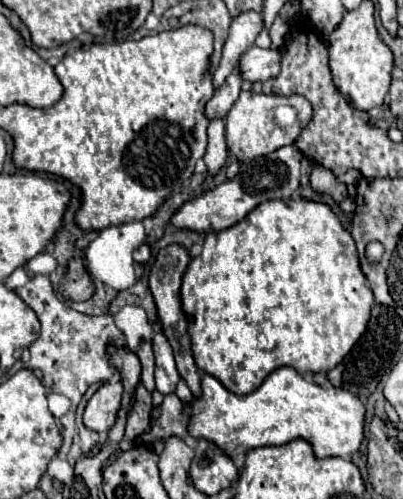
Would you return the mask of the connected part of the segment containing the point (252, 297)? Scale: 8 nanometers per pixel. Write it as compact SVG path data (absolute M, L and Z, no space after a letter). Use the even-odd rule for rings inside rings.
M300 198L300 200L266 200L266 202L258 204L256 210L252 210L242 222L238 222L226 230L220 230L220 232L208 232L204 238L202 254L192 258L188 270L182 278L180 296L182 296L184 314L188 316L188 334L192 340L192 354L194 354L196 366L202 372L220 380L234 394L250 394L252 390L256 390L260 386L260 382L264 382L264 378L272 370L276 370L280 366L292 366L300 374L328 372L328 370L336 368L346 358L346 354L352 350L352 346L358 342L360 334L364 334L364 330L368 326L370 310L374 306L374 294L364 278L364 272L360 270L356 244L354 244L350 232L346 232L342 228L338 216L332 212L332 208L328 204L312 202L312 200L304 200L304 198Z

